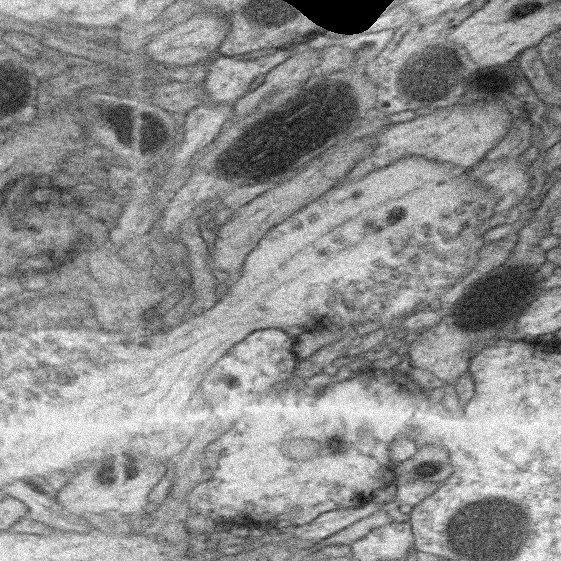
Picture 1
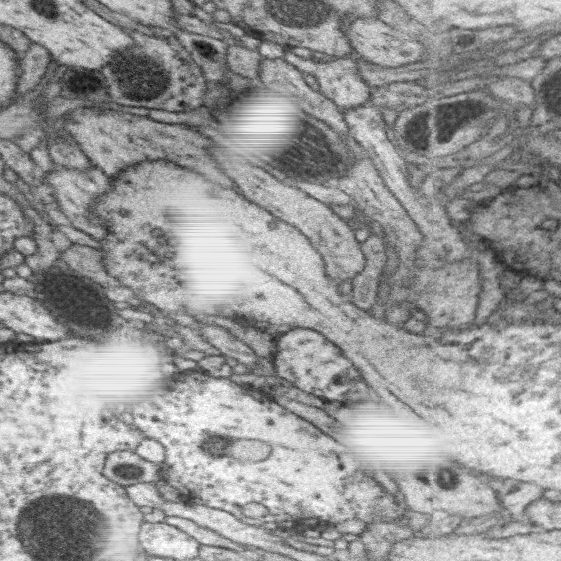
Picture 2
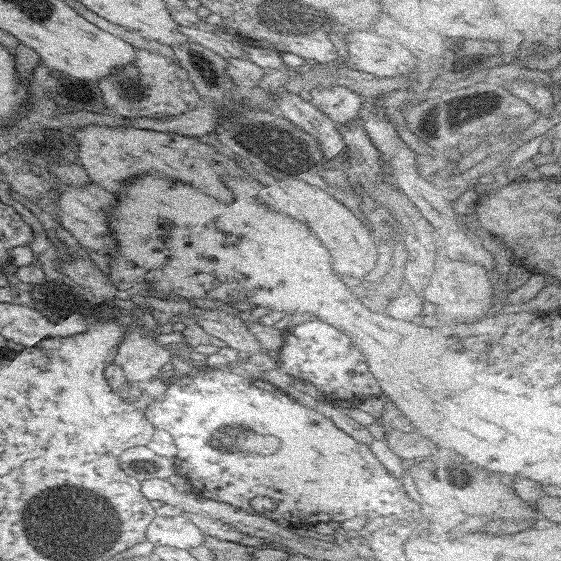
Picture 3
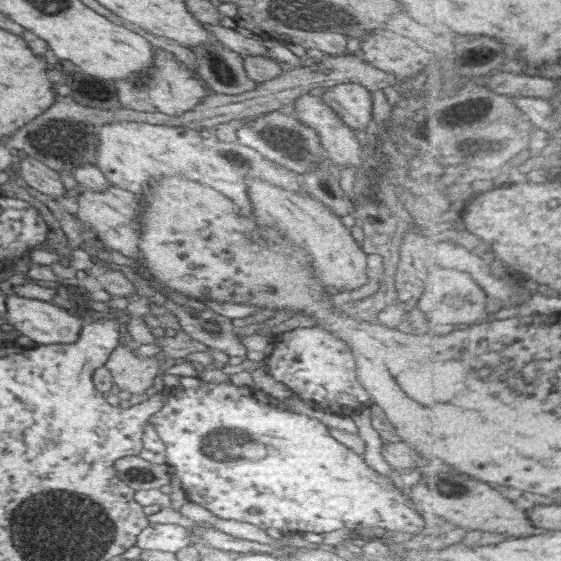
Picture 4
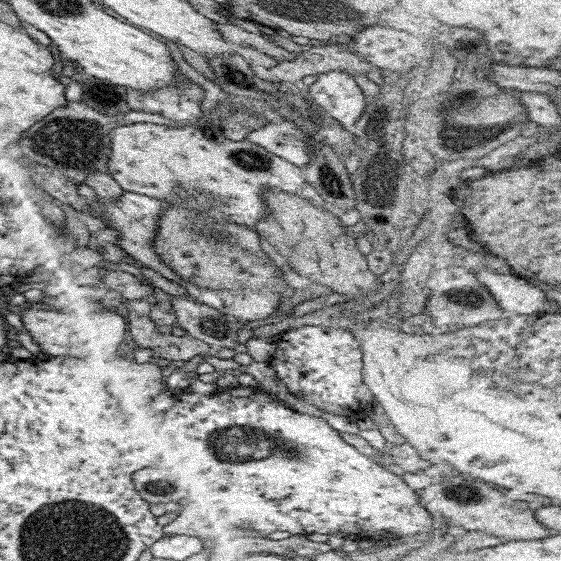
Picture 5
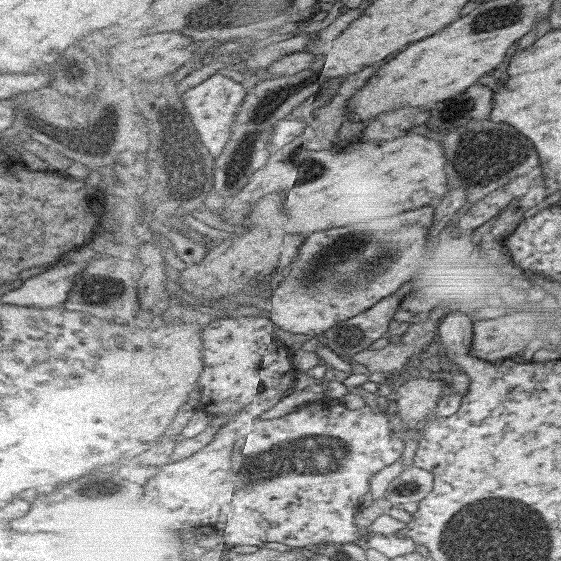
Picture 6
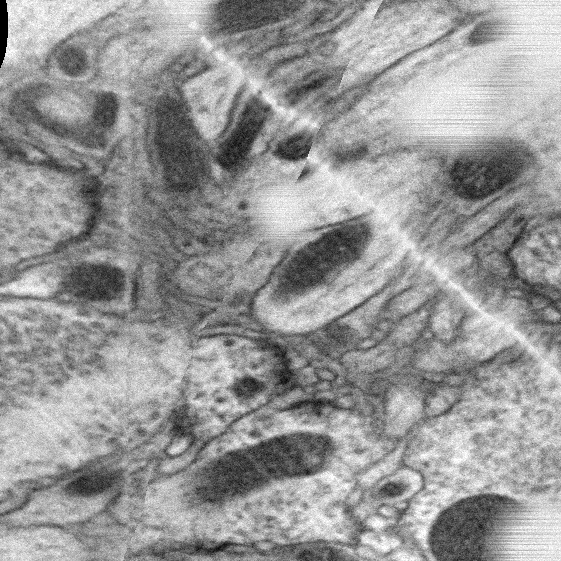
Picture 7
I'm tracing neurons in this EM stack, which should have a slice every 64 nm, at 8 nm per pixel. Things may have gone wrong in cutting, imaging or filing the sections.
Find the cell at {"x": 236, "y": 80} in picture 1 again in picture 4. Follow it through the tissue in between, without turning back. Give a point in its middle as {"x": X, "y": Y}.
{"x": 351, "y": 103}

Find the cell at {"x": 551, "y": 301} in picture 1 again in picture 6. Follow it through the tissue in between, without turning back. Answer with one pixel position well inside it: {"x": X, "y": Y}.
{"x": 495, "y": 339}

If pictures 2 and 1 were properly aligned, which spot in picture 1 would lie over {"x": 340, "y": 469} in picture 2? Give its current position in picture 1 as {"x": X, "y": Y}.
{"x": 211, "y": 469}

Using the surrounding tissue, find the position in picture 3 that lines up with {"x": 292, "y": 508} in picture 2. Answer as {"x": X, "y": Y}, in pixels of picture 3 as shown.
{"x": 302, "y": 501}

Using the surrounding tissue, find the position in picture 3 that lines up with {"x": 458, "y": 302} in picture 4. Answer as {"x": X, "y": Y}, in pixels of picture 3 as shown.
{"x": 468, "y": 295}

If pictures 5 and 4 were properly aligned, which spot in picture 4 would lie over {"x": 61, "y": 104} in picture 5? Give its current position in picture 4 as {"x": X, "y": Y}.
{"x": 56, "y": 105}

